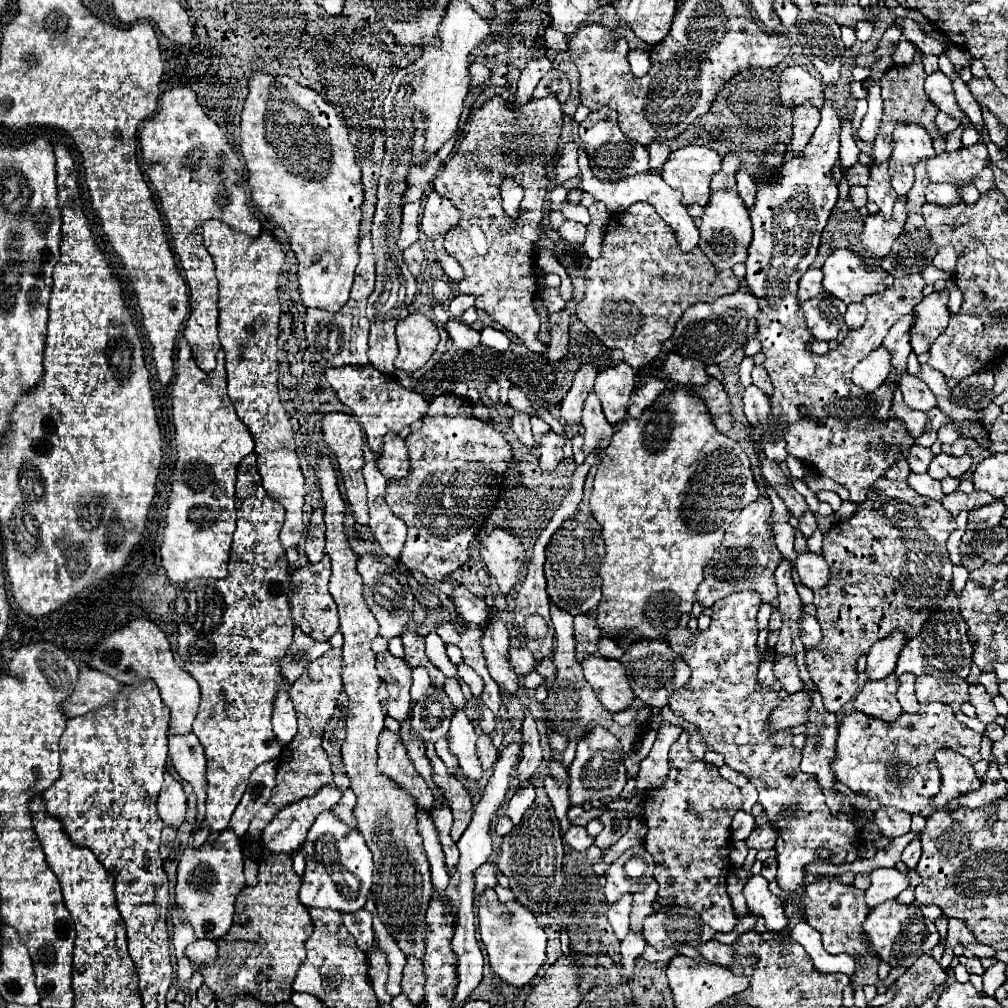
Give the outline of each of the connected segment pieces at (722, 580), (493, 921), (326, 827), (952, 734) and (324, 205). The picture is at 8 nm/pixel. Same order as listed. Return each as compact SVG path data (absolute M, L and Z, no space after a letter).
M760 496L756 502L746 506L726 530L724 542L718 554L704 568L704 580L698 586L696 600L702 608L706 608L732 592L756 590L762 602L772 602L778 596L776 582L774 582L774 570L778 568L780 562L782 562L782 554L776 548L774 532L772 532L772 502L766 496Z
M486 888L478 898L478 918L480 918L480 940L488 952L488 962L494 974L498 974L510 986L528 984L538 968L544 964L546 954L546 934L538 926L534 914L520 902L502 904L492 888Z
M332 812L320 814L308 830L304 842L306 850L306 872L302 876L300 902L306 908L330 908L330 910L360 910L366 902L366 894L372 886L372 852L358 830L348 828Z
M940 702L920 706L920 712L902 712L896 722L886 722L864 712L850 712L838 726L836 756L830 762L836 778L854 792L878 798L882 806L894 806L908 814L918 814L928 806L928 798L940 788L940 772L934 754L952 748L966 758L979 753L982 735L956 720L952 708Z
M254 70L252 76L248 78L248 96L244 100L240 128L242 128L240 130L240 148L242 148L242 156L246 160L246 168L248 168L248 184L250 184L250 192L252 192L252 204L276 228L280 228L286 234L286 238L290 242L290 248L296 252L296 258L298 258L298 282L300 282L298 290L300 290L300 298L302 298L304 306L338 312L348 302L348 298L350 298L350 286L352 286L354 270L356 270L359 261L359 227L362 218L361 206L362 202L364 202L364 188L362 188L362 182L360 182L362 172L360 172L360 166L358 166L358 160L356 160L356 154L354 154L354 146L348 144L348 128L344 126L344 122L340 122L336 106L330 104L330 102L326 102L316 90L310 90L308 86L298 84L294 78L266 74L262 70Z

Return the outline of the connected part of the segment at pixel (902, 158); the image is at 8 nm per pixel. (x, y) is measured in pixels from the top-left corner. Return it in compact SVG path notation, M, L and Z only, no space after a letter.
M898 126L896 138L894 138L894 152L890 158L890 178L892 188L904 196L912 188L912 170L914 166L924 160L936 156L936 150L932 148L930 136L920 126Z

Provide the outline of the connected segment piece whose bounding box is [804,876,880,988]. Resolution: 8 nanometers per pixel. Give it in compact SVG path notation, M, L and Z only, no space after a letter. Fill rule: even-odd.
M822 876L822 880L808 884L806 886L806 896L804 896L804 906L808 908L808 924L816 928L822 934L822 944L828 954L850 954L856 960L856 972L850 976L850 986L866 986L866 984L878 984L878 964L880 958L872 954L872 948L868 944L868 936L862 930L862 922L868 916L868 906L864 904L864 892L840 884L834 880L834 876ZM860 958L864 964L860 964Z

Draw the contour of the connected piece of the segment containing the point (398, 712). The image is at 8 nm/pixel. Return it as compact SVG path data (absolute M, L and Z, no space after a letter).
M390 652L376 654L376 668L380 678L388 686L388 700L384 704L388 716L398 722L408 720L410 714L410 686L412 686L412 670L402 658L392 656Z

